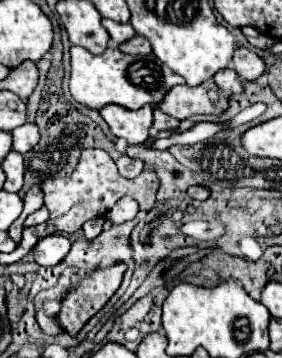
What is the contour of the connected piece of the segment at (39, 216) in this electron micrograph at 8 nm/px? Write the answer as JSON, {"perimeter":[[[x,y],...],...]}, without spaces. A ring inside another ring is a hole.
{"perimeter":[[[42,205],[38,211],[34,211],[32,215],[28,215],[28,219],[26,219],[26,227],[32,227],[32,225],[40,225],[40,223],[44,223],[48,219],[48,209],[46,209],[46,205]]]}

